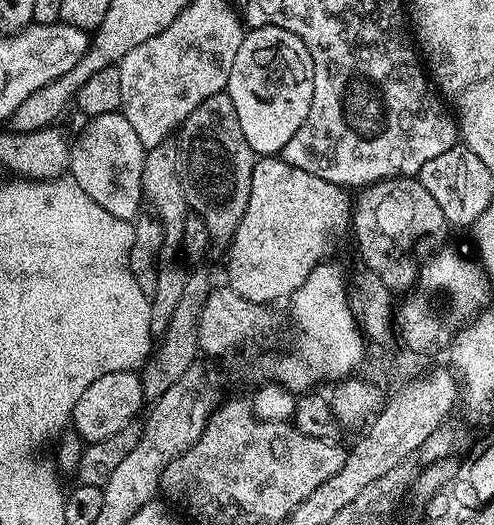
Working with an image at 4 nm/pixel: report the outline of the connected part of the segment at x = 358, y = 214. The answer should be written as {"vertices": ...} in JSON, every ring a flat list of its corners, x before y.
{"vertices":[[408,176,386,178,374,185,362,187,353,198,350,229,353,234,355,230,355,246,359,249,360,256,363,257,362,265,366,269,372,270,387,286,398,288,399,285,403,285,403,288,407,288,414,283,417,277,415,254,421,253,422,250,430,251,431,242,446,243,443,241,447,238,449,224,445,220,445,212,441,212,437,200,433,200,433,196,429,196,425,184,421,184,418,177]]}

